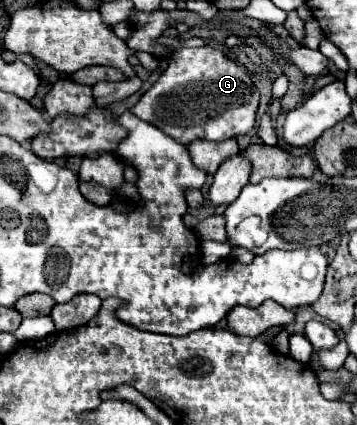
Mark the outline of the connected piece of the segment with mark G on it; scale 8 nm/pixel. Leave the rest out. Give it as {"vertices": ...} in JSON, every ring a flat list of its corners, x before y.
{"vertices":[[211,46,175,48,165,60,165,72,131,108,133,114,163,128,163,132,185,146,197,138,227,140,253,130,259,108,259,90,245,66]]}

